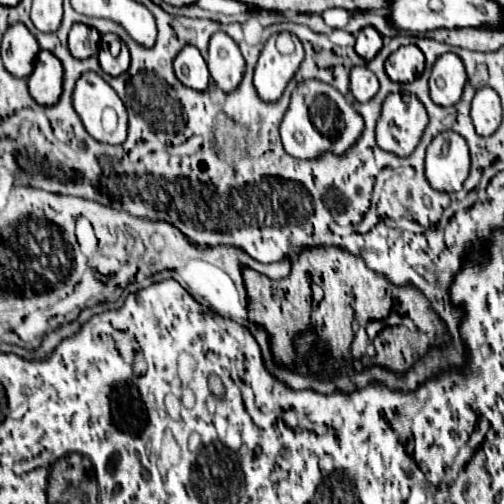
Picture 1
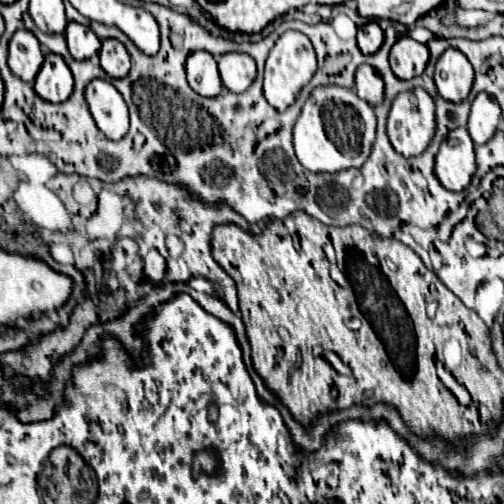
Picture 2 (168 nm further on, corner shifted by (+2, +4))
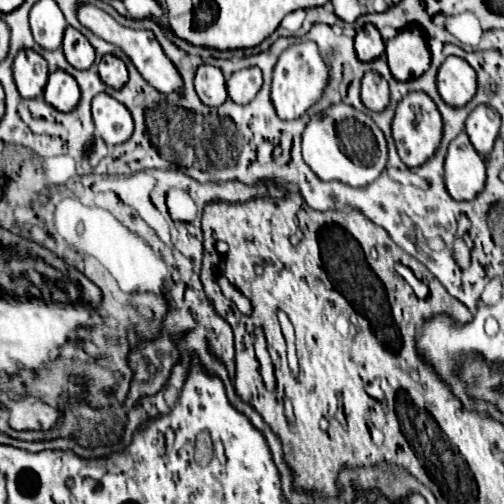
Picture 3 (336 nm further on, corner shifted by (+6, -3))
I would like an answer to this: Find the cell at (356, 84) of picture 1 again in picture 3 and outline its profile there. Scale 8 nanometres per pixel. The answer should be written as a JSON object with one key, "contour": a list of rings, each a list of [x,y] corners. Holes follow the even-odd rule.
{"contour":[[[364,74],[360,96],[362,96],[362,102],[368,110],[382,112],[390,100],[388,82],[380,74]]]}

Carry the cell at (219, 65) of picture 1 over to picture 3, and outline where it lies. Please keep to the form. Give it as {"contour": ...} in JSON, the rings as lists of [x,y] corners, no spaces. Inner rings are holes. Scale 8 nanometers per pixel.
{"contour":[[[252,66],[252,68],[244,68],[234,72],[228,80],[226,80],[226,90],[228,96],[236,102],[236,104],[248,104],[260,90],[262,86],[262,72],[260,68]]]}

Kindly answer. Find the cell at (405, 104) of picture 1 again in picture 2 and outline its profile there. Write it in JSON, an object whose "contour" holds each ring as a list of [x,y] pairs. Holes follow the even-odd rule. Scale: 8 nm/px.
{"contour":[[[416,87],[412,91],[400,93],[394,99],[390,115],[388,115],[388,137],[390,137],[392,147],[400,155],[404,155],[404,157],[420,155],[430,145],[434,131],[436,131],[436,105],[434,105],[434,99],[428,91]]]}

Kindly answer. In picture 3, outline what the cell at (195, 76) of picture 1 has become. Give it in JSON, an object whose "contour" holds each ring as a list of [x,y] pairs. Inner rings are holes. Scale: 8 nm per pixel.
{"contour":[[[210,64],[198,66],[196,76],[194,76],[194,88],[196,88],[198,98],[206,106],[220,106],[228,98],[222,72],[216,66],[210,66]]]}

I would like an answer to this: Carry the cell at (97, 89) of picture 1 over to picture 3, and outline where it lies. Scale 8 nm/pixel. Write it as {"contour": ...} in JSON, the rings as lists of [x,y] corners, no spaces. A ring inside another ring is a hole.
{"contour":[[[98,94],[92,100],[92,118],[98,134],[106,144],[126,142],[134,128],[128,108],[108,94]]]}

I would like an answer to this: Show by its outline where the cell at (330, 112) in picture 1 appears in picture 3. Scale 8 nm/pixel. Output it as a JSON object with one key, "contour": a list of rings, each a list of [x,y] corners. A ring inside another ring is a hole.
{"contour":[[[344,102],[330,106],[328,110],[324,110],[318,116],[312,116],[302,134],[302,158],[304,158],[306,166],[320,180],[326,180],[326,182],[338,180],[348,186],[366,186],[380,176],[380,172],[384,170],[384,164],[386,164],[386,156],[388,156],[388,150],[386,150],[386,140],[384,140],[382,130],[374,124],[374,120],[368,114],[358,112],[356,108],[352,108],[350,104],[344,104]]]}

